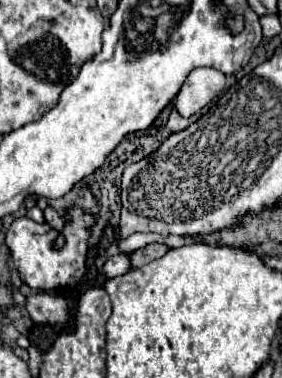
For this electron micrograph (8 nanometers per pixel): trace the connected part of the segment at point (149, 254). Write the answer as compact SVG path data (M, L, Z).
M147 245L147 247L131 253L131 263L133 263L133 267L141 267L141 265L153 261L153 259L163 257L165 251L167 251L165 245Z

